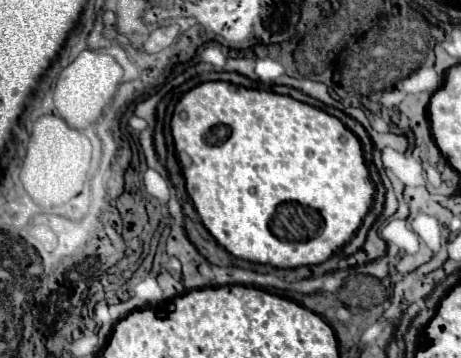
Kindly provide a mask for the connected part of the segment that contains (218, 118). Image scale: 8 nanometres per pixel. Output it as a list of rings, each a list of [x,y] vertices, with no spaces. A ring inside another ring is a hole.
[[[230,82],[200,84],[200,86],[192,88],[190,92],[186,92],[184,98],[180,98],[180,102],[176,104],[174,116],[172,116],[172,136],[174,136],[176,152],[178,152],[178,158],[182,164],[186,190],[194,202],[196,212],[200,214],[208,232],[218,240],[218,244],[224,246],[236,258],[258,262],[258,264],[270,264],[276,268],[298,268],[298,266],[322,264],[324,260],[328,260],[334,252],[338,252],[342,246],[346,246],[352,240],[354,232],[360,228],[364,216],[368,214],[368,210],[372,206],[374,186],[370,182],[370,174],[368,174],[368,168],[366,168],[366,162],[362,156],[360,140],[338,118],[334,118],[314,106],[302,104],[290,96],[280,96],[280,94],[266,92],[266,90],[250,90],[244,86],[230,84]],[[212,130],[218,130],[218,136],[208,136],[208,132],[212,132]]]

